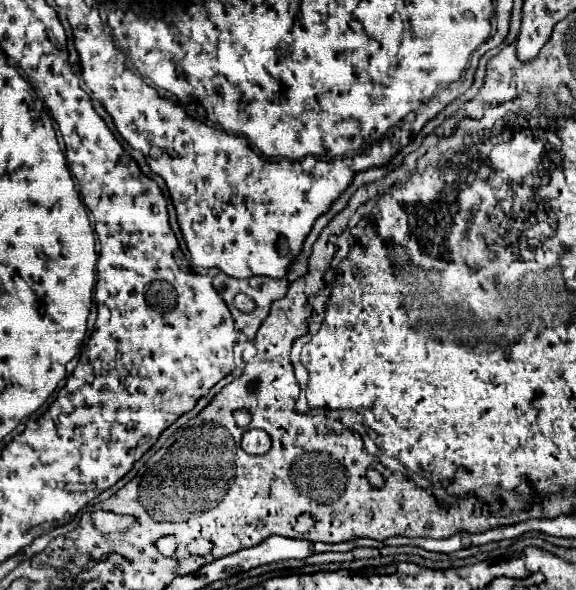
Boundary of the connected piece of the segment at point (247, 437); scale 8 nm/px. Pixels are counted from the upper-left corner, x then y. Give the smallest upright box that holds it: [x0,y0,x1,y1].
[242,429,270,455]

